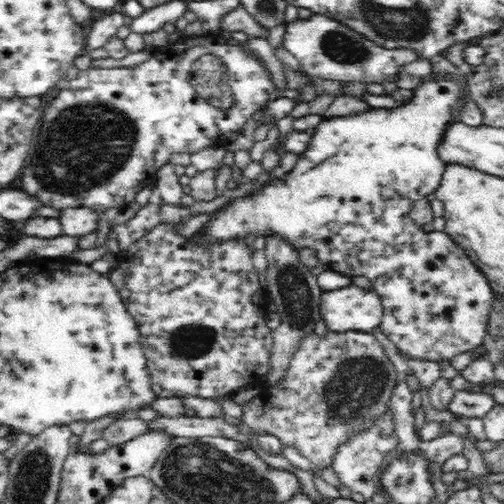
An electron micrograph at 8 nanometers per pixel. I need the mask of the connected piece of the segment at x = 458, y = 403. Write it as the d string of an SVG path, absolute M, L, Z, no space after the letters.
M455 390L454 395L449 400L449 404L446 406L446 409L440 411L450 412L450 414L452 414L456 419L464 416L466 416L466 418L482 418L482 416L492 408L494 402L495 400L492 397L483 393Z

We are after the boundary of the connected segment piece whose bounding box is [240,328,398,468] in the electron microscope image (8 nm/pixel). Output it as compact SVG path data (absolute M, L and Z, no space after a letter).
M328 328L324 336L318 336L310 330L298 340L298 346L292 352L284 373L280 382L271 385L264 395L254 396L241 405L240 420L257 434L269 432L277 436L282 444L297 448L310 460L312 466L321 468L331 464L336 444L340 444L340 440L344 440L344 436L348 436L352 428L362 428L376 412L384 410L395 388L398 374L382 345L371 332Z

